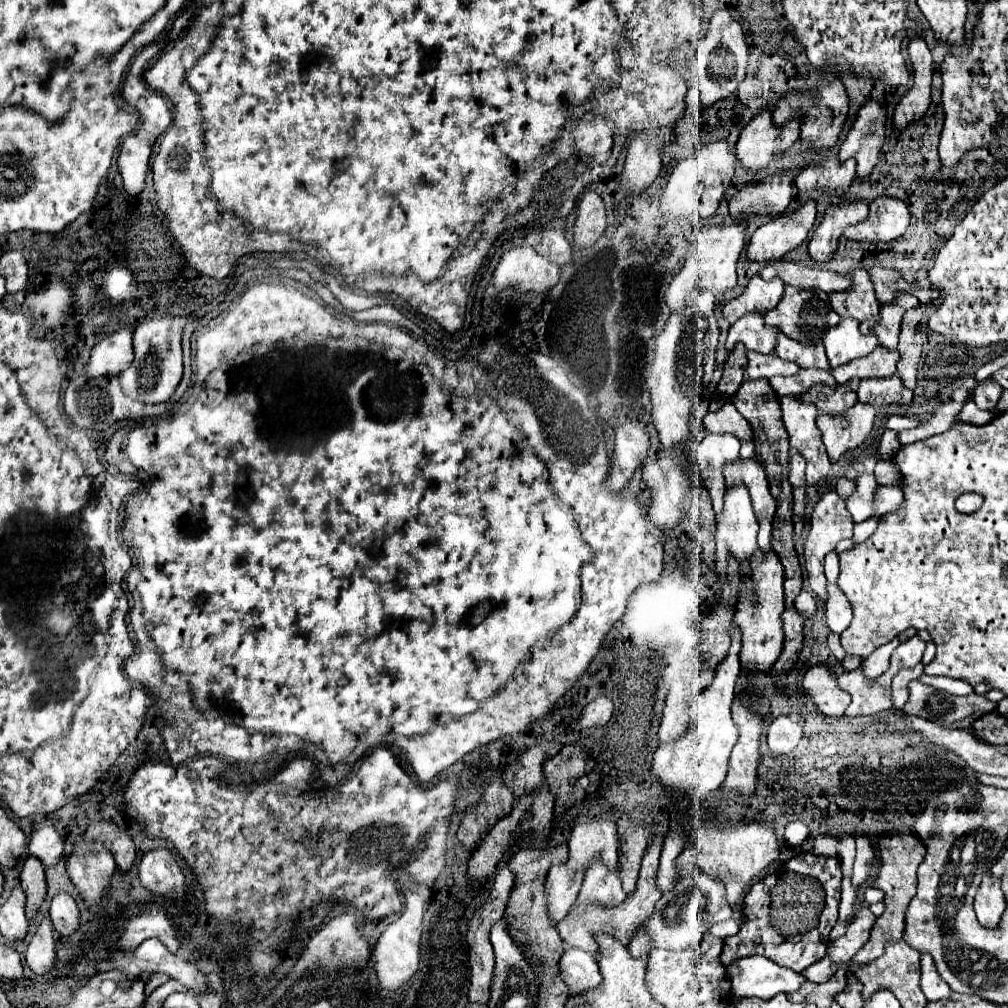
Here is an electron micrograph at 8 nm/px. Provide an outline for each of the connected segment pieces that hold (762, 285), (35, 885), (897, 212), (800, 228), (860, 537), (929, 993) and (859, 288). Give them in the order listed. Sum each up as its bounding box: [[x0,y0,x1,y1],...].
[[723,275,785,325],[19,857,47,917],[845,195,909,243],[747,201,815,261],[853,517,877,543],[921,953,951,1001],[829,267,879,321]]

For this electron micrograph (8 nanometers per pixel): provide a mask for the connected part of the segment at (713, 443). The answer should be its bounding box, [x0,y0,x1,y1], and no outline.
[693,433,739,511]

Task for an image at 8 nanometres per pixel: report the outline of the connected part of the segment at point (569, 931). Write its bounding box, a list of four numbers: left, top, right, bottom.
[557,835,663,955]

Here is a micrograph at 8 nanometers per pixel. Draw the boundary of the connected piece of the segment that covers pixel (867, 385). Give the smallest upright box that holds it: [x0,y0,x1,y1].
[857,375,913,407]

